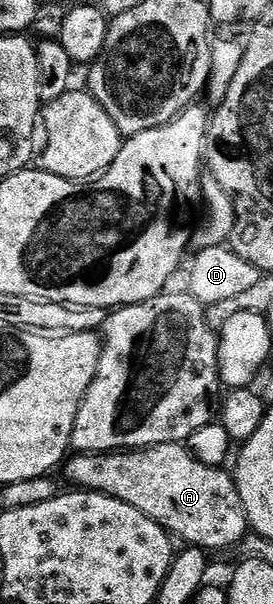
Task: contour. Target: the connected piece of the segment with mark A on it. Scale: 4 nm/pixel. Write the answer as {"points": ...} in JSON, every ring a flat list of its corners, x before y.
{"points":[[179,442,147,446,145,450,127,452,105,452,103,454,77,453,63,463,62,471,73,482,73,487,94,490,98,494,109,494,150,516,169,535,178,537,189,547,201,547,205,551,224,550,244,538,244,530,249,529,244,516,244,505,238,496,235,477,219,466,207,466,193,456,187,445]]}

